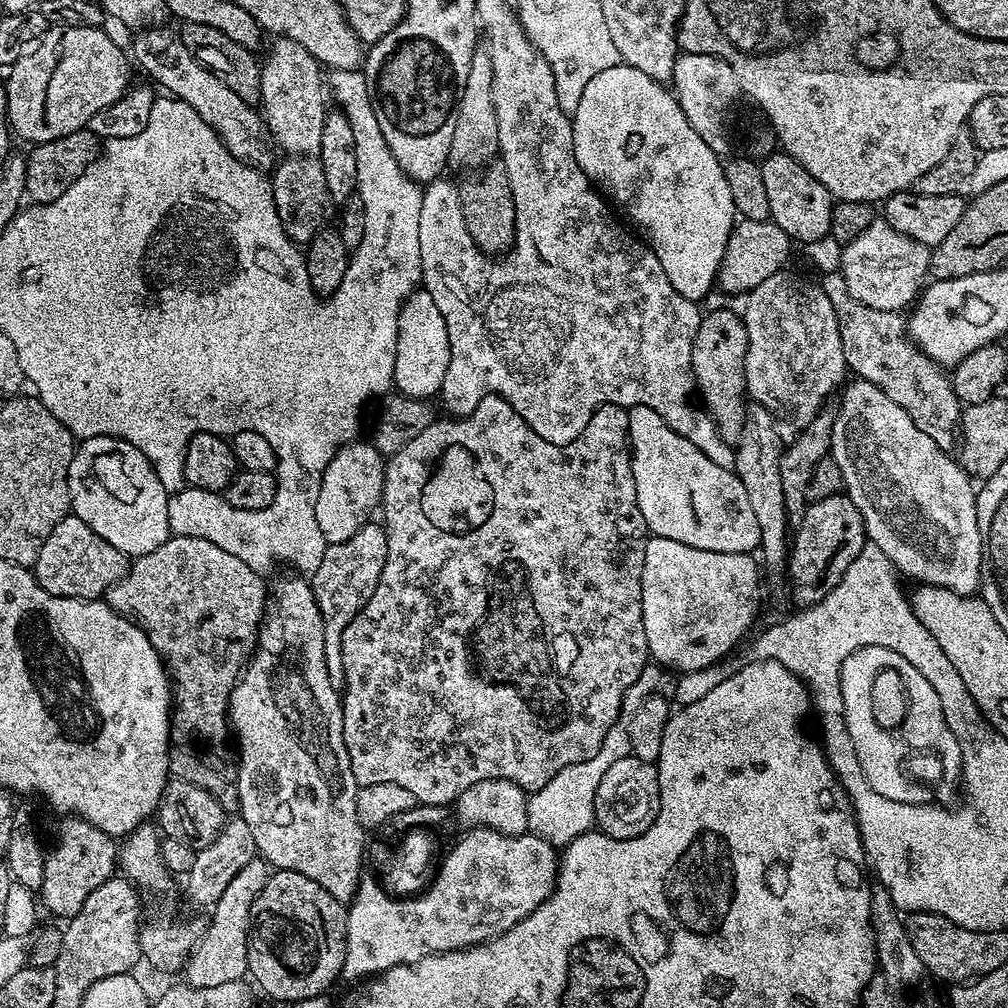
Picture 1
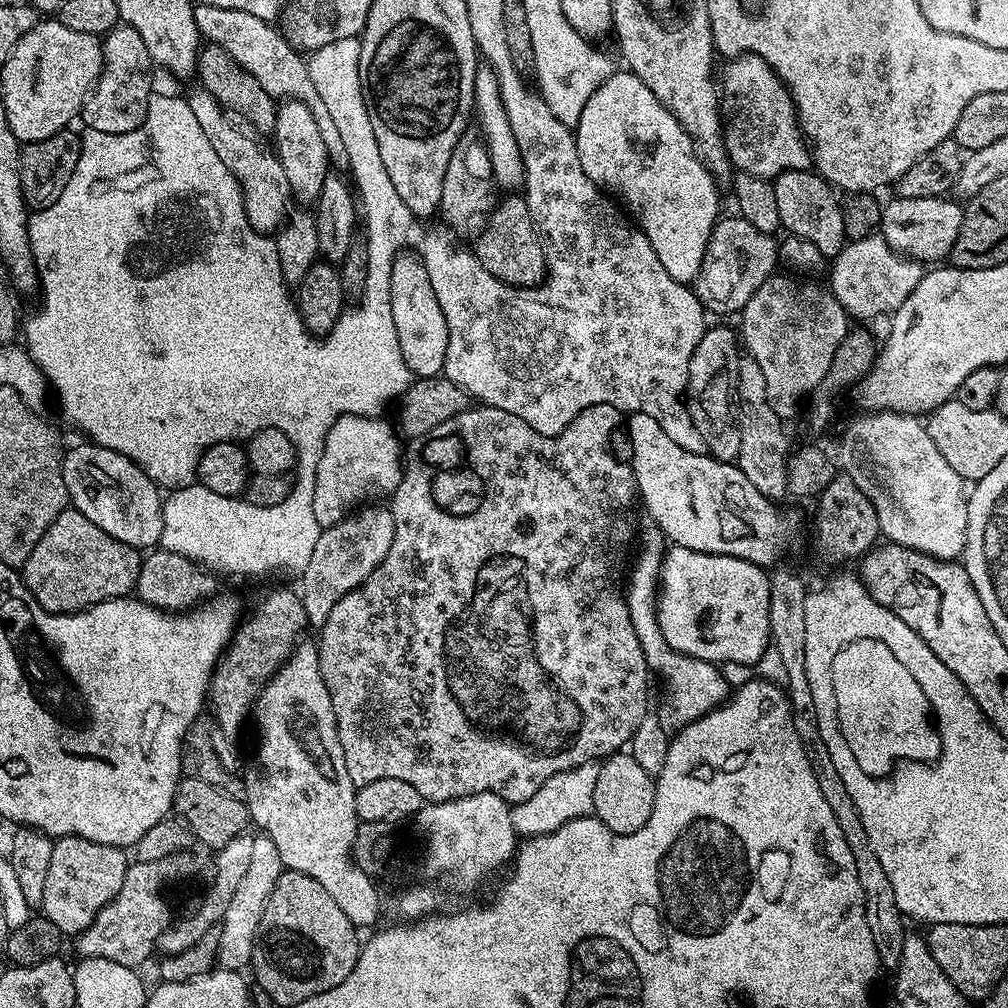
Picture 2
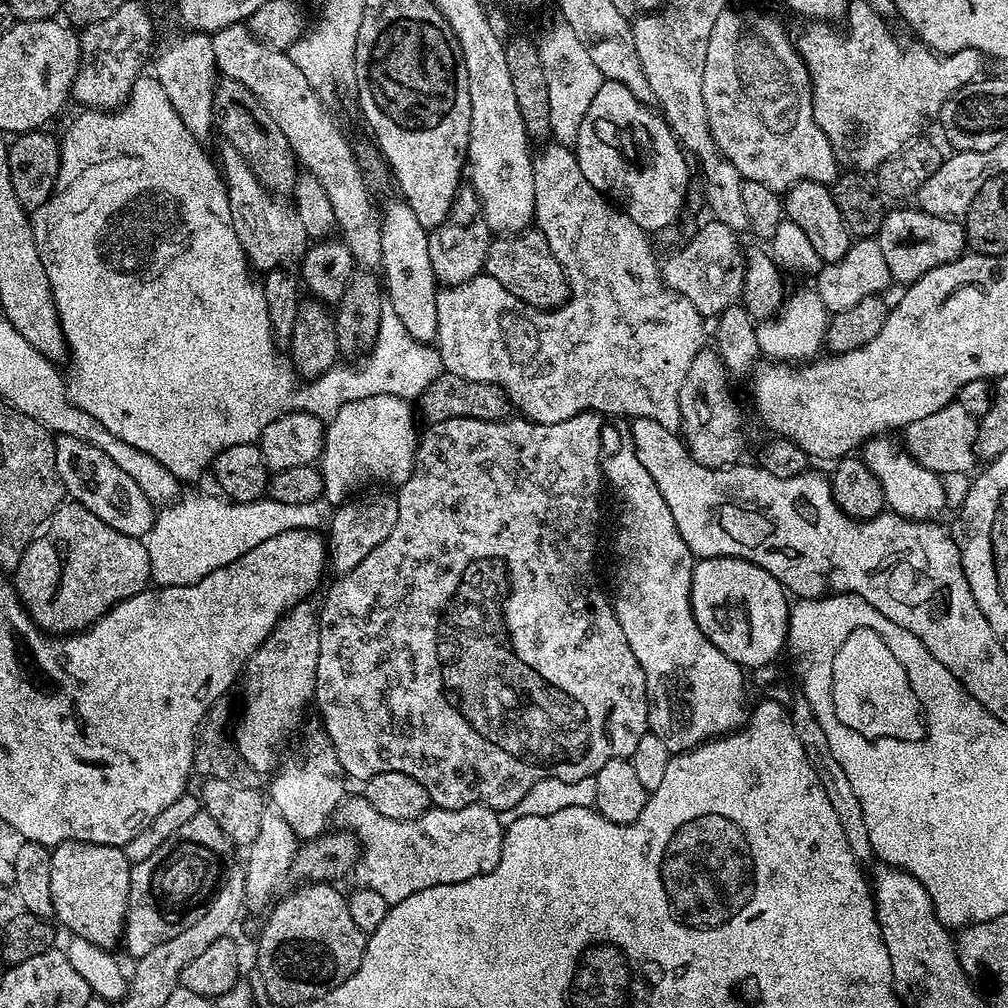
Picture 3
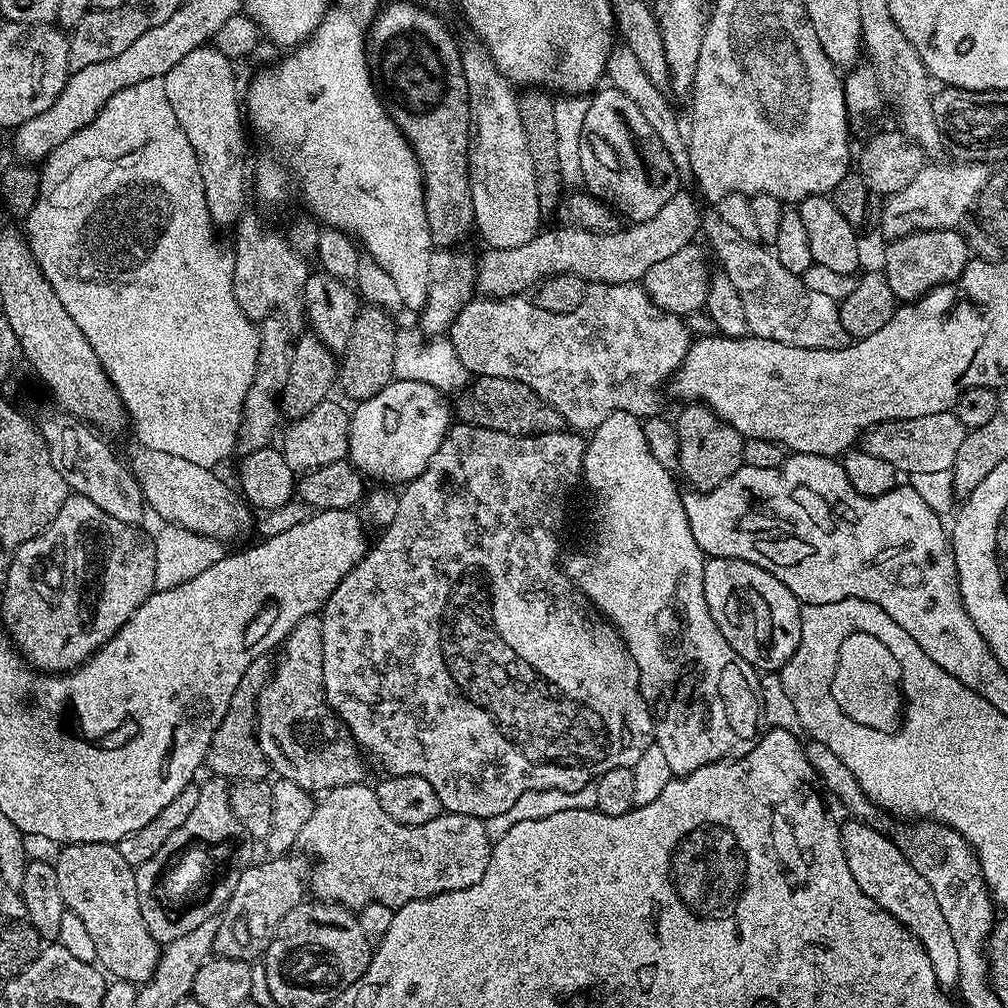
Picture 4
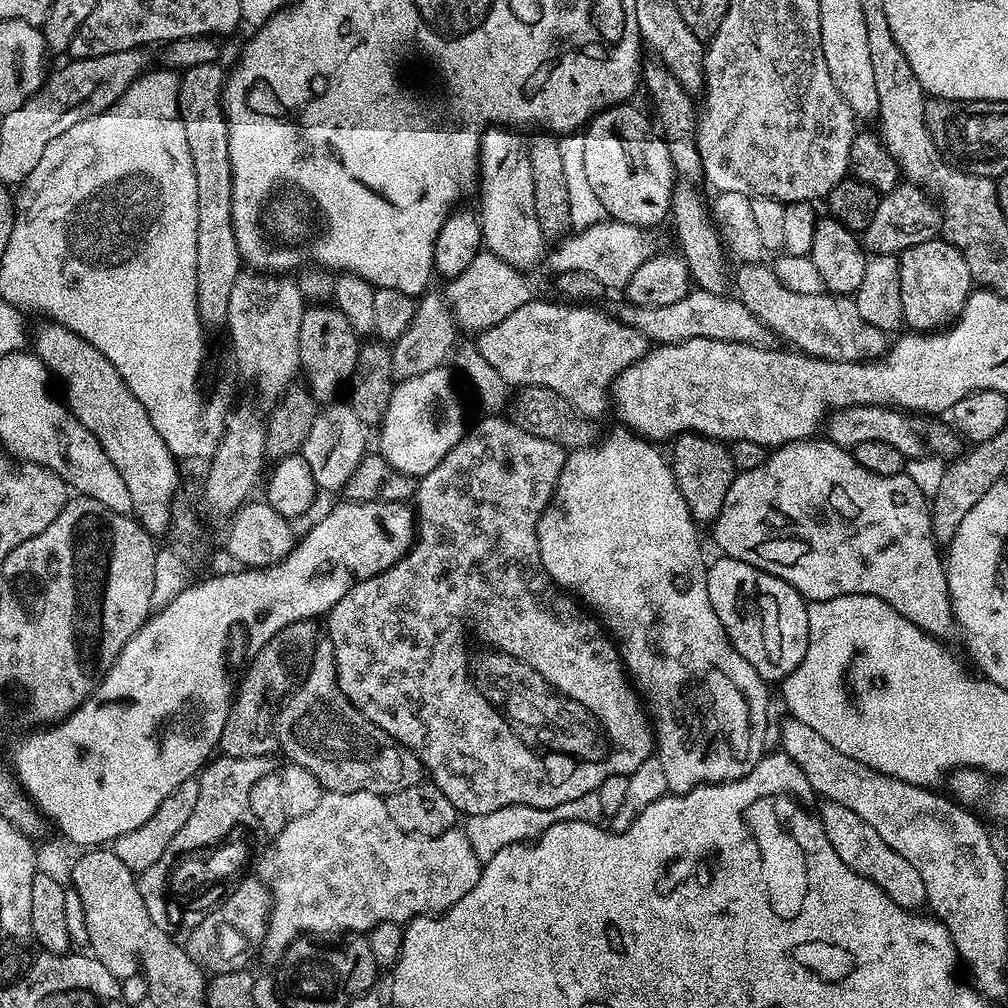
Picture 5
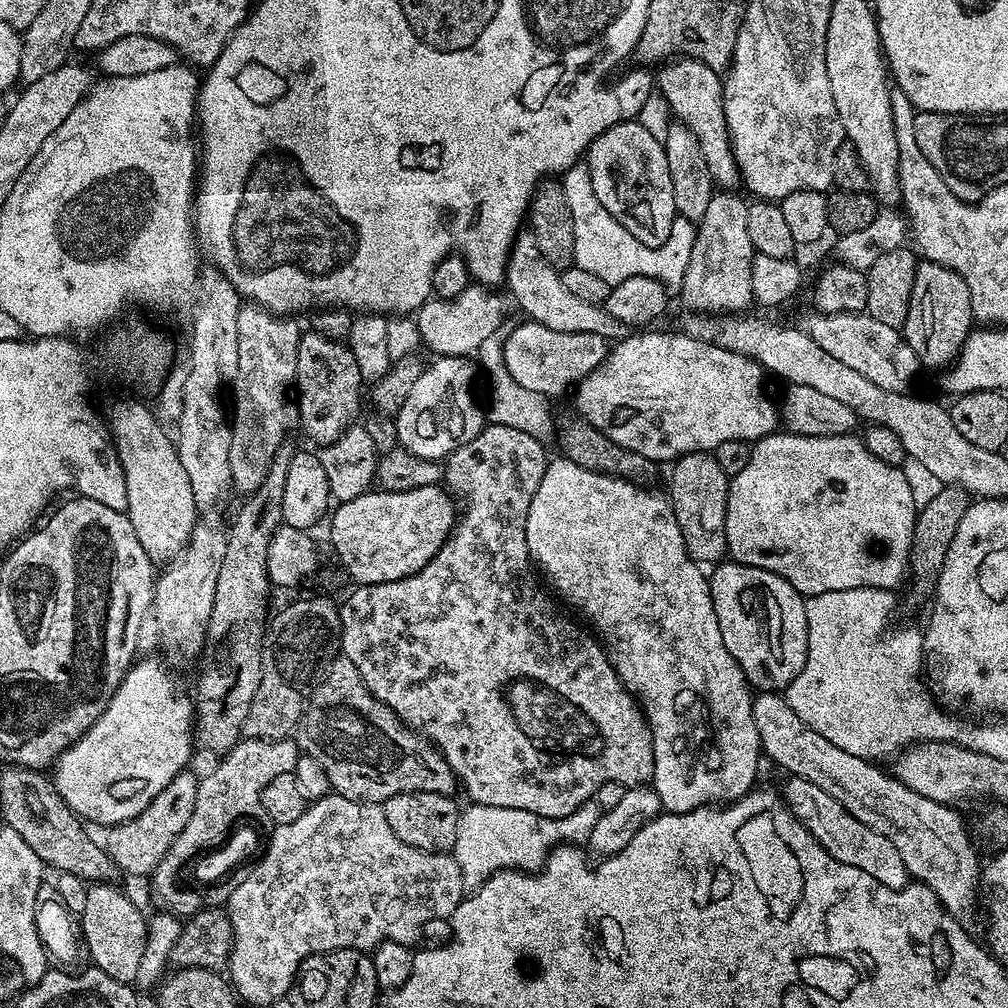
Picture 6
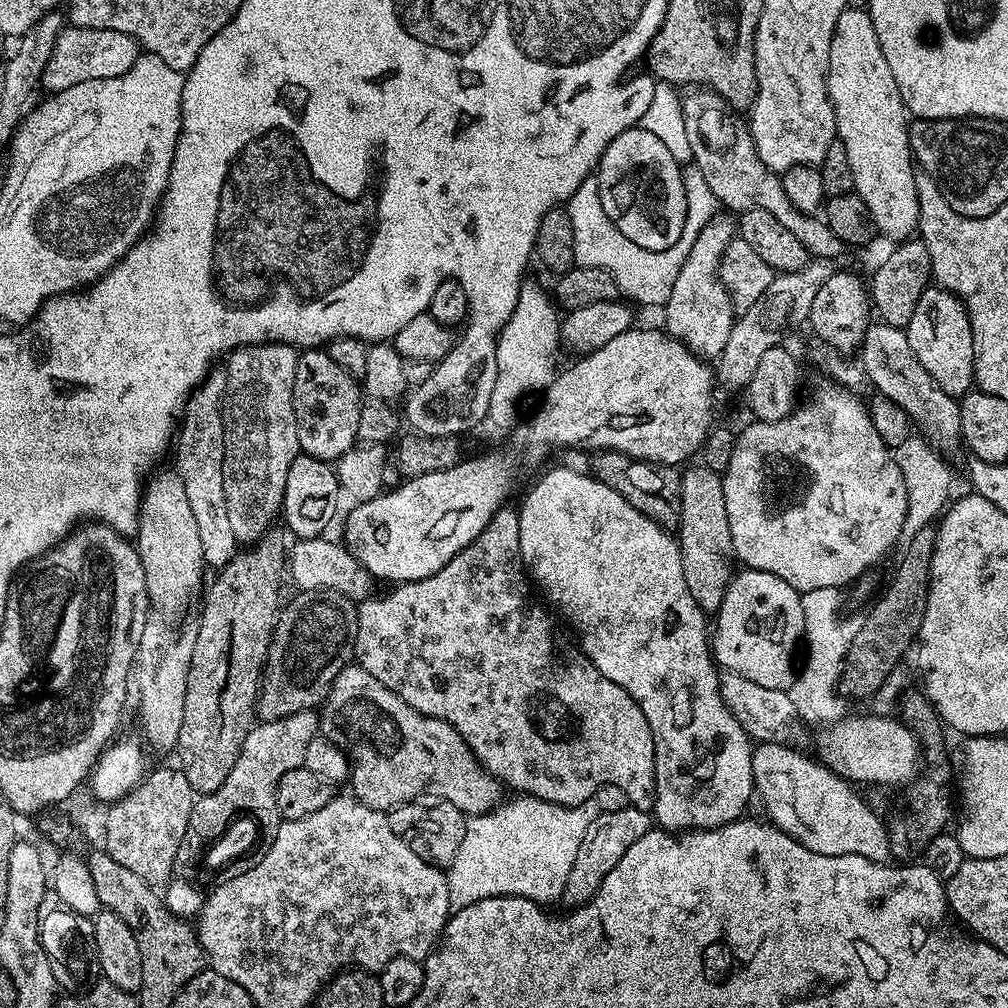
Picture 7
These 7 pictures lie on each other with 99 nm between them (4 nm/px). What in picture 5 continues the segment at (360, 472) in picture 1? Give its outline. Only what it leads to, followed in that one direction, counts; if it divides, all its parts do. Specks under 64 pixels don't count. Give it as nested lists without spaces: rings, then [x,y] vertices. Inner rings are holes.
[[[441,366],[415,376],[413,380],[399,381],[392,389],[390,406],[386,406],[386,414],[378,425],[379,455],[394,466],[394,470],[407,476],[419,478],[430,474],[430,470],[434,470],[434,466],[438,466],[438,462],[442,462],[442,458],[446,458],[464,437],[464,408],[446,369]]]

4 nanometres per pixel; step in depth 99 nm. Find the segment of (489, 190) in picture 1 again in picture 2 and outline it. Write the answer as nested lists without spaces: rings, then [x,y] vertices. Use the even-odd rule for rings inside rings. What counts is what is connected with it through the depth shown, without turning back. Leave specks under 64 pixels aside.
[[[508,194],[504,201],[497,203],[488,213],[488,223],[479,229],[475,237],[474,251],[476,257],[502,282],[516,288],[534,288],[544,283],[548,274],[548,256],[540,231],[530,218],[523,195]]]

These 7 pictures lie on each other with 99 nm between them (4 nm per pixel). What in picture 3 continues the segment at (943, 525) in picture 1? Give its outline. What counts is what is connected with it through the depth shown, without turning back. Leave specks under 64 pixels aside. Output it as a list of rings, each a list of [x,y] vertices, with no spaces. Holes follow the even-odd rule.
[[[887,435],[876,437],[868,441],[862,448],[862,459],[866,466],[882,482],[882,494],[885,505],[898,516],[905,516],[908,520],[935,521],[940,511],[946,508],[944,501],[943,479],[935,472],[926,470],[917,460],[904,451],[899,443],[896,444]]]

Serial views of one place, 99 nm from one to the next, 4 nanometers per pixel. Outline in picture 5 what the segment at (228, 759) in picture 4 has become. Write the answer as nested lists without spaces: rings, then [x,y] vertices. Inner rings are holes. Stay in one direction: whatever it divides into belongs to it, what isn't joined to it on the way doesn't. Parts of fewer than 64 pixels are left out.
[[[299,620],[290,622],[270,642],[266,642],[260,648],[255,649],[252,661],[244,672],[244,677],[238,680],[238,687],[234,692],[234,699],[230,710],[226,714],[226,726],[222,726],[222,738],[218,745],[219,751],[226,756],[234,758],[250,758],[251,756],[268,756],[271,748],[274,748],[274,721],[282,701],[288,693],[296,687],[303,677],[306,669],[312,663],[312,652],[316,649],[318,633],[316,633],[316,620]]]

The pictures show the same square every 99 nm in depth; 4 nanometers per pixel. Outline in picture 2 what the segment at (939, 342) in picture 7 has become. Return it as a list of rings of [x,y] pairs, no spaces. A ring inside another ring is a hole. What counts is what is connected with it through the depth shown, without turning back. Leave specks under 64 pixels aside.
[[[896,196],[889,204],[885,203],[881,207],[878,232],[895,252],[900,253],[901,256],[907,256],[909,260],[940,262],[950,254],[954,246],[954,238],[958,238],[958,230],[962,230],[963,217],[963,207],[959,203],[956,205],[952,198]]]

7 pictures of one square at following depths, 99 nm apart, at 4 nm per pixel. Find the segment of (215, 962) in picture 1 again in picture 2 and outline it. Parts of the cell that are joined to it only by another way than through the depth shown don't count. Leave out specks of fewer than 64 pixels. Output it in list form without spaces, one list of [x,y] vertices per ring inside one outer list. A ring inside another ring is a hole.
[[[256,834],[252,836],[252,841],[254,847],[252,847],[250,866],[246,870],[246,875],[242,877],[238,890],[234,890],[234,898],[230,898],[230,906],[226,906],[226,914],[218,925],[220,941],[216,962],[219,967],[228,968],[232,972],[239,972],[251,965],[258,922],[262,922],[262,910],[281,872],[285,871],[285,866],[278,856],[278,846],[274,846],[271,838]]]

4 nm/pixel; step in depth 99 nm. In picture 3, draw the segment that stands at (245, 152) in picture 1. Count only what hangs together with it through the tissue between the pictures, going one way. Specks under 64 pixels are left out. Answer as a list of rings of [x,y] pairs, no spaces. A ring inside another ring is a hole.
[[[224,142],[221,145],[219,159],[222,161],[224,185],[228,188],[232,225],[244,253],[248,255],[249,265],[257,273],[267,274],[283,269],[291,260],[299,261],[310,247],[310,237],[306,230],[302,230],[302,221],[298,218],[295,207],[268,192],[266,186],[258,182],[246,158],[242,158],[242,154],[238,154],[232,144]]]

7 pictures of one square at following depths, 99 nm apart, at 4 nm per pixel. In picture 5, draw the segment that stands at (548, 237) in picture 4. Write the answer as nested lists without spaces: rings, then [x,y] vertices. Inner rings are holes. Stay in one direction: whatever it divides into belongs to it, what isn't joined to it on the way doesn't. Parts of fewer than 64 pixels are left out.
[[[604,219],[600,224],[573,231],[547,253],[546,260],[552,263],[553,273],[566,270],[582,270],[594,278],[606,290],[622,290],[634,278],[634,270],[642,266],[651,256],[657,255],[657,233],[650,228],[639,228],[633,224],[623,224],[621,220]],[[480,251],[461,276],[455,276],[446,284],[446,299],[457,325],[463,331],[465,328],[471,334],[479,334],[490,326],[498,326],[502,318],[514,314],[514,310],[518,310],[523,304],[533,303],[532,284],[524,276],[527,275],[521,269],[502,262],[502,258],[492,252]]]

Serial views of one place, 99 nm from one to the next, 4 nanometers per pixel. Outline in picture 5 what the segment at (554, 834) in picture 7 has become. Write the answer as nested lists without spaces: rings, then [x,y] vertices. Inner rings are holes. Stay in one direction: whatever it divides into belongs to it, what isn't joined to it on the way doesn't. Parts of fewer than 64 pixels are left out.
[[[591,792],[554,808],[535,808],[519,804],[518,806],[506,806],[502,810],[490,810],[490,814],[469,816],[466,820],[468,825],[463,825],[462,831],[468,835],[468,841],[476,857],[482,862],[487,862],[490,858],[494,858],[494,854],[498,854],[498,850],[502,850],[502,846],[531,841],[558,822],[581,820],[595,824],[601,817],[602,805],[598,802],[598,794]]]

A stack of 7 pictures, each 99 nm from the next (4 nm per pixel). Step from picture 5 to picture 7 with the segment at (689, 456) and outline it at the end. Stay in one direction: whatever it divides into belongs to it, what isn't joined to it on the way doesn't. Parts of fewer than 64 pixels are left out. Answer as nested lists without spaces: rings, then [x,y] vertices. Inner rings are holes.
[[[703,466],[685,467],[681,478],[681,510],[678,525],[678,539],[682,554],[682,574],[686,574],[686,586],[690,586],[690,594],[698,602],[698,606],[706,614],[715,614],[722,606],[722,598],[726,594],[728,584],[734,575],[734,553],[730,538],[730,518],[726,514],[726,494],[721,473]]]

